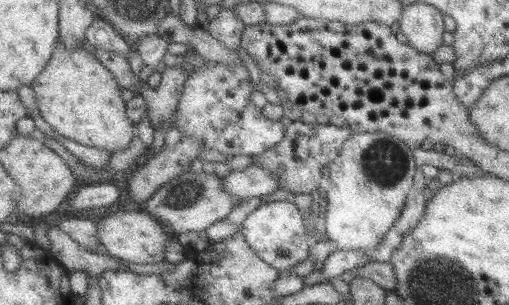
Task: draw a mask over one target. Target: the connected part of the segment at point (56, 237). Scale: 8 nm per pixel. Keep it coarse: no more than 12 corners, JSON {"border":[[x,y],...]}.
{"border":[[57,226],[50,252],[70,272],[101,277],[122,268],[120,259],[90,252]]}

